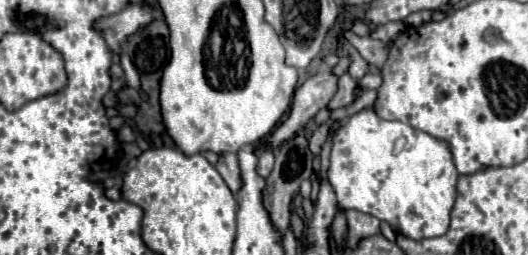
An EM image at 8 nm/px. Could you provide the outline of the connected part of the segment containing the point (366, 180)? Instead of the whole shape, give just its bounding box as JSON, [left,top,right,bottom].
[329,109,457,239]

